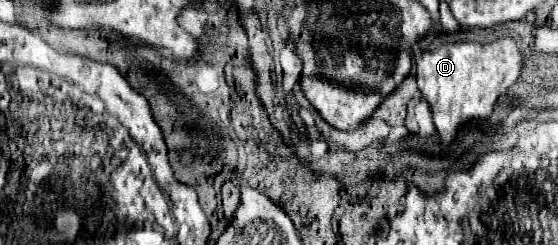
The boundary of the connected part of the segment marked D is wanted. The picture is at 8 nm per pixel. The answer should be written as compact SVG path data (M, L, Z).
M499 39L493 43L447 43L421 49L417 63L417 85L423 99L431 105L435 127L443 145L455 139L457 129L469 119L485 119L491 115L501 89L511 87L521 73L523 53L515 41Z

